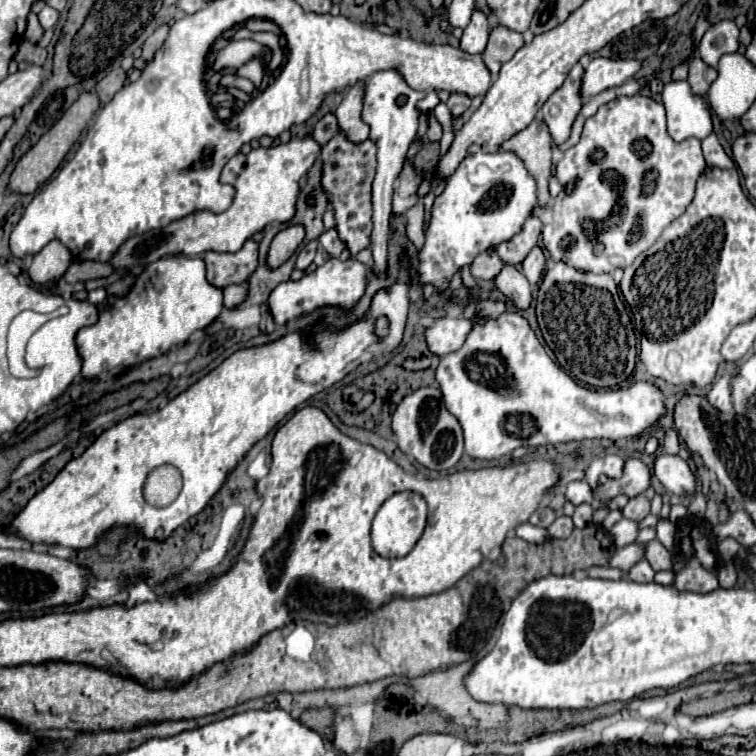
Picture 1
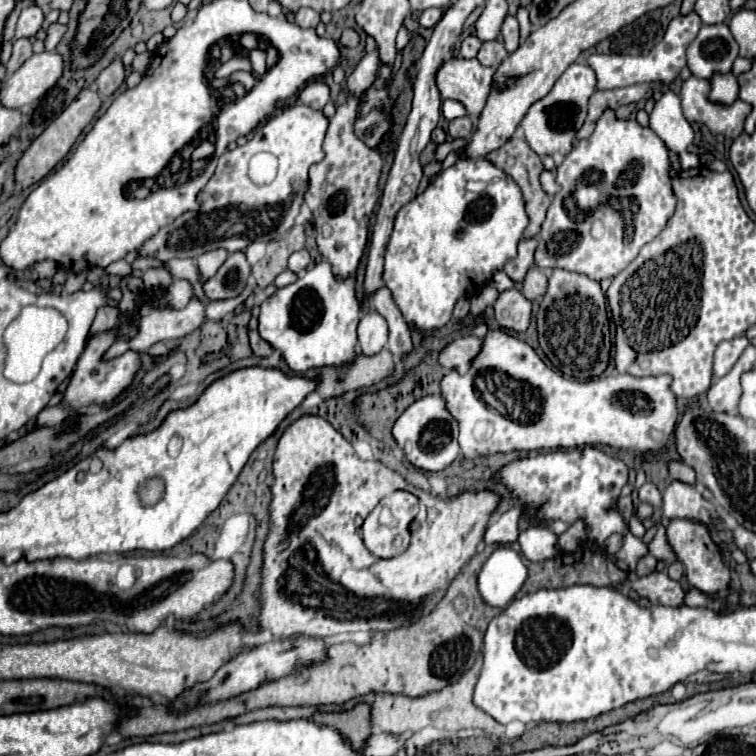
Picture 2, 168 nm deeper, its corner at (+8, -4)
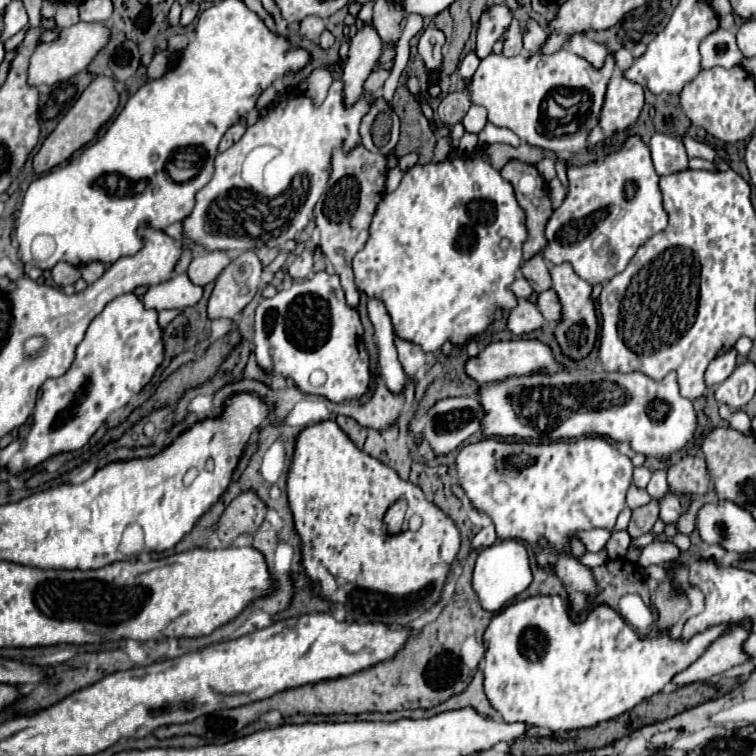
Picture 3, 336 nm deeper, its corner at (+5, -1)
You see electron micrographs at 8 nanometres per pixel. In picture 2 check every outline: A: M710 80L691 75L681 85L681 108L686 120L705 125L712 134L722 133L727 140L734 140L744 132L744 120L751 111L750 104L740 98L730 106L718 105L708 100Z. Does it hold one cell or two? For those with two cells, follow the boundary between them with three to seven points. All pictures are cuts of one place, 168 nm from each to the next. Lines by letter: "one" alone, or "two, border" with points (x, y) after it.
A: one

